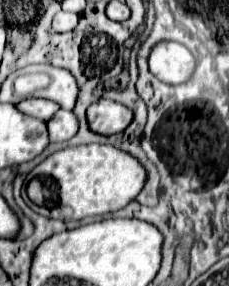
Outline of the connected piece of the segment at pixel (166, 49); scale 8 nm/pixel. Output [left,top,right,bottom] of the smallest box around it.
[149,41,193,85]

